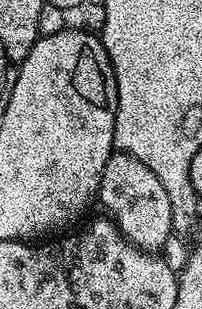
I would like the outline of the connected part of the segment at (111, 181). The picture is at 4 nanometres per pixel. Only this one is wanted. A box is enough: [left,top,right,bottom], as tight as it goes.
[96,151,174,250]

